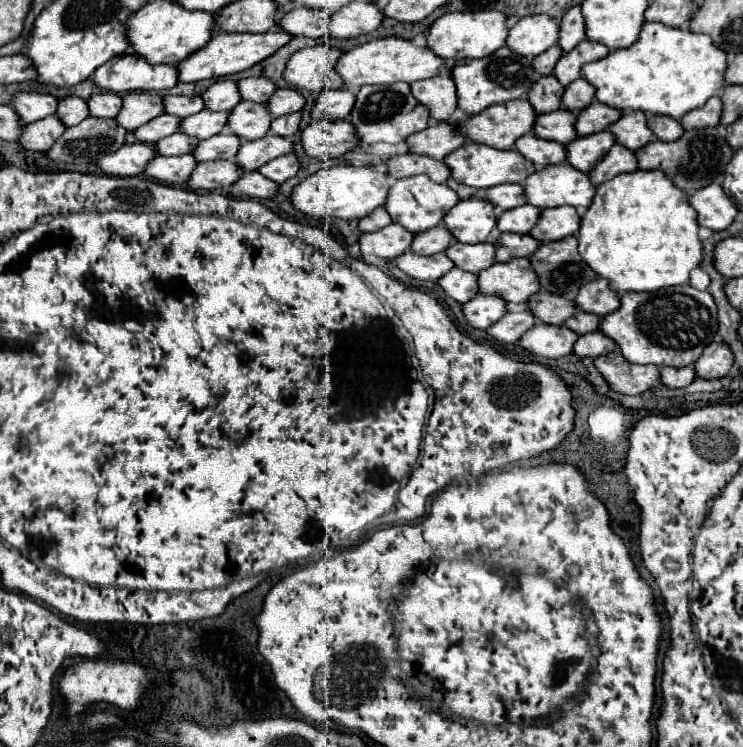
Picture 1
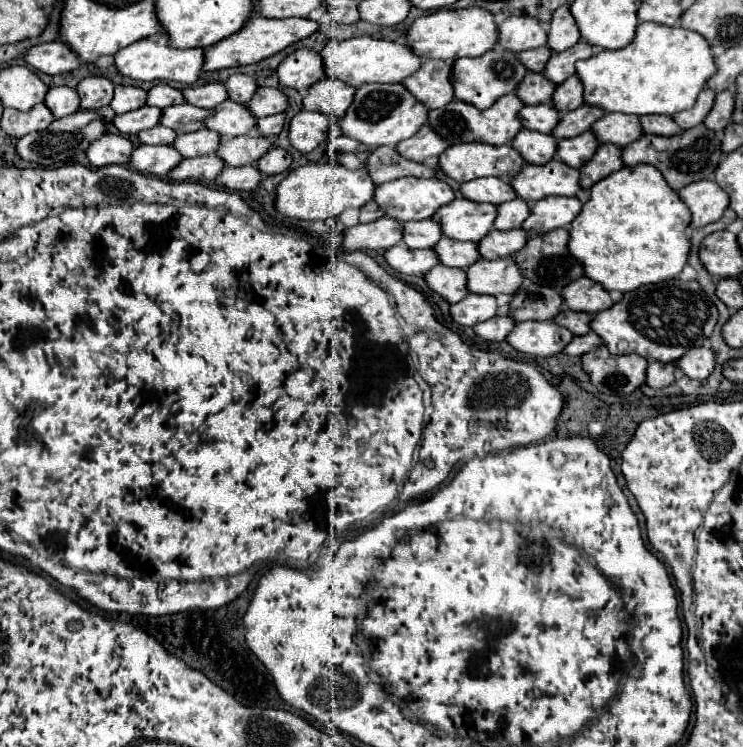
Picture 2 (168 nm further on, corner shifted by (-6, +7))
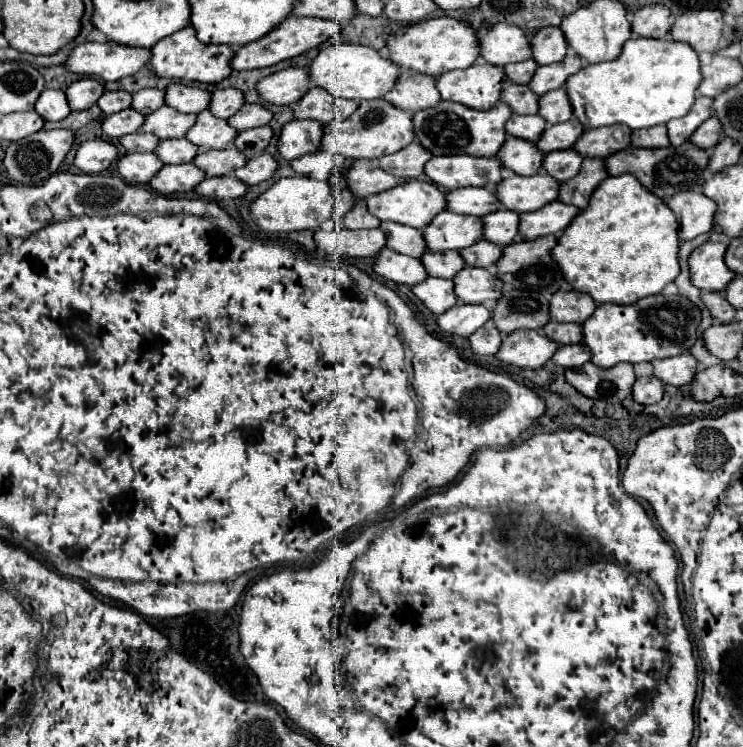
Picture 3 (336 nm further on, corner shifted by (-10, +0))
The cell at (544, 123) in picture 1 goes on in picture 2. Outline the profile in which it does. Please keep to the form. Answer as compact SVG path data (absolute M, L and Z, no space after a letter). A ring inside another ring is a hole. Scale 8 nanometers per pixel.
M533 105L525 107L519 113L523 127L539 133L551 133L559 123L559 111L553 105Z

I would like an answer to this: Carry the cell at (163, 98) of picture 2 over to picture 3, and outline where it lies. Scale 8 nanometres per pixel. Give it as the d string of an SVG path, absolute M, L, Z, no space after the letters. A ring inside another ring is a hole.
M143 88L139 92L133 94L133 102L131 102L131 108L141 112L141 114L149 114L157 108L163 106L163 90L157 90L157 88Z

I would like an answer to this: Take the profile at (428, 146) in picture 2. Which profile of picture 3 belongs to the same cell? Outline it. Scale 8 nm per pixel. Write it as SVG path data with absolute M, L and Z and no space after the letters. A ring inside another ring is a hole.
M411 142L407 148L379 158L379 166L389 174L407 180L421 176L429 158L431 154L425 148L419 148L419 144Z

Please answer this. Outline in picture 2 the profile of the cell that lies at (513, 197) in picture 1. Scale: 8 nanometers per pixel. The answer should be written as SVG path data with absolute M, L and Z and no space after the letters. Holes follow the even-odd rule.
M497 177L467 181L467 183L461 185L461 193L471 201L493 203L493 205L501 205L501 203L517 197L515 189L507 181L499 181Z

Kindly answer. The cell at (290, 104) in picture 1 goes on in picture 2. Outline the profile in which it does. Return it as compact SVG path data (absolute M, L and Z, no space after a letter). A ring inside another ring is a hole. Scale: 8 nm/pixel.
M261 87L257 89L255 97L247 103L247 107L255 117L267 117L275 113L285 113L289 107L289 99L281 89Z

